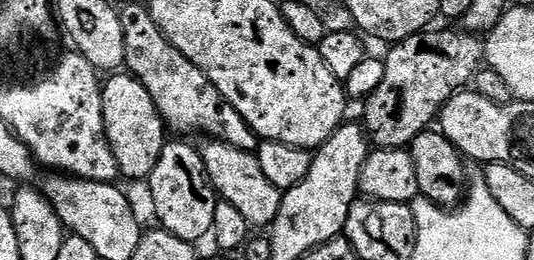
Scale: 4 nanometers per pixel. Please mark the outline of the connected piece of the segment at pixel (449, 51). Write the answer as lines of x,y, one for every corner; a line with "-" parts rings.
461,28
455,30
434,30
427,29
421,34
412,36
403,42
393,43
389,47
390,55
385,55
384,81
376,92
372,92
369,98
365,99
366,122
364,129
373,145
384,150
401,150
409,147
420,132
431,129
430,122
439,117
442,112
442,105
463,88
471,85
472,79
478,73
484,62
484,42
479,35
468,34

